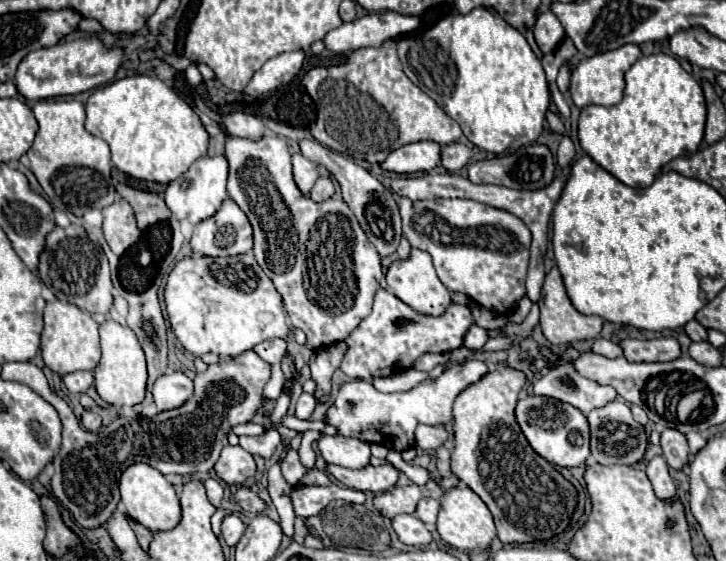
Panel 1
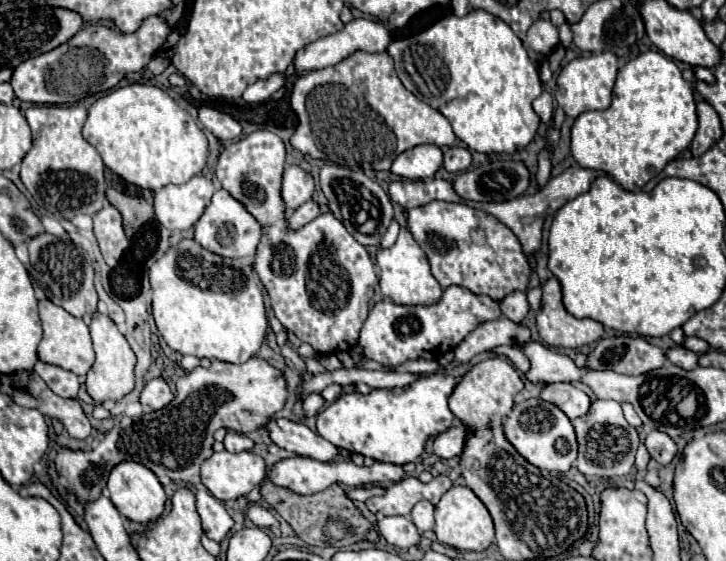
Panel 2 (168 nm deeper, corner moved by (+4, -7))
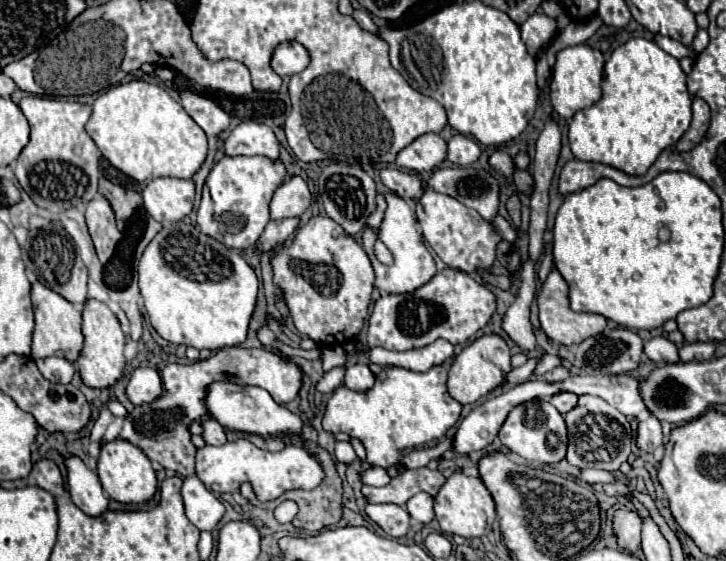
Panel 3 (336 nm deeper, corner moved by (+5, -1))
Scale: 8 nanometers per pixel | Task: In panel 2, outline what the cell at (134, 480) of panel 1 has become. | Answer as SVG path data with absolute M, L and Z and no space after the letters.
M123 461L123 463L117 463L111 473L109 473L109 479L107 479L107 489L109 489L109 495L111 495L111 501L113 505L117 507L117 511L131 519L131 521L137 521L137 523L149 523L153 519L157 519L163 509L165 509L165 491L163 491L163 485L159 483L159 479L155 477L155 473L151 469L147 469L145 465L141 463L135 463L135 461Z

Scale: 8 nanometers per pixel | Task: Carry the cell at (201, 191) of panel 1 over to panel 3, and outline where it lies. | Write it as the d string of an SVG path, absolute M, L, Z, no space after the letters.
M162 177L150 181L144 191L144 209L156 221L182 221L190 215L194 205L194 181L192 179L176 179L176 177Z

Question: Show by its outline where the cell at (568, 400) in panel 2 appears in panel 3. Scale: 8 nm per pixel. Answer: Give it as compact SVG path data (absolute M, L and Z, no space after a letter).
M560 391L560 393L556 393L556 395L550 397L550 403L564 415L564 413L568 413L568 411L572 411L576 407L578 395L570 393L570 391Z

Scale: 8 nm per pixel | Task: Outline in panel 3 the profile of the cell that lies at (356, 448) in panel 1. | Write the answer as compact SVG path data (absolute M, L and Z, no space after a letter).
M214 383L206 395L206 407L212 417L222 423L226 429L254 433L260 437L286 437L286 435L302 435L304 421L300 415L292 413L290 409L278 405L270 393L260 387L240 387L234 383Z

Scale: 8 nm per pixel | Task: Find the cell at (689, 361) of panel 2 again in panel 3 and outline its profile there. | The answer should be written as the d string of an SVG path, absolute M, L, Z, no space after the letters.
M654 337L644 343L644 353L656 363L678 363L678 347L668 337Z

